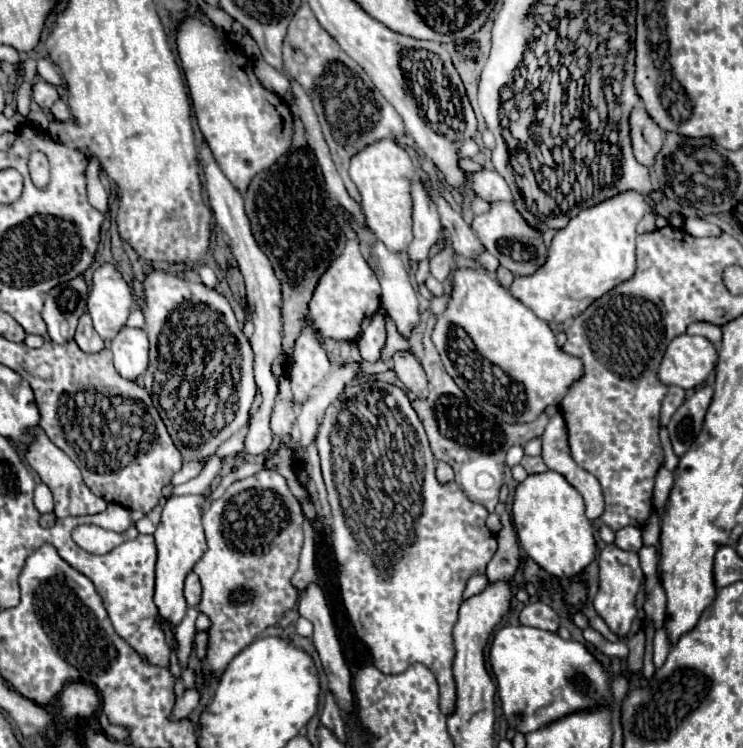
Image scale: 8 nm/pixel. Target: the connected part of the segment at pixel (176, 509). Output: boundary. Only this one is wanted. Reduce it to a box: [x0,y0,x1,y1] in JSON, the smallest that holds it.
[154,496,206,626]

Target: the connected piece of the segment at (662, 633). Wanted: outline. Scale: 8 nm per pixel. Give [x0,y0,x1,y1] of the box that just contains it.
[654,626,670,668]

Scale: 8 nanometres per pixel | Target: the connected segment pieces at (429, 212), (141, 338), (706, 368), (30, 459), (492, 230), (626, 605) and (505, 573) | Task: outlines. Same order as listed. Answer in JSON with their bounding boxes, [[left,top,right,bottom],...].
[[408,178,440,262],[110,326,148,380],[658,334,718,390],[24,426,106,518],[472,202,548,276],[594,544,644,638],[486,502,520,582]]

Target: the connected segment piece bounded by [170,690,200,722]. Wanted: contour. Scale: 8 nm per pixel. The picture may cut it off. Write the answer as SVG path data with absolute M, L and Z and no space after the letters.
M186 690L184 696L176 702L170 720L172 720L172 722L178 722L178 720L186 718L186 716L198 706L198 700L200 700L200 692L196 692L196 690Z

